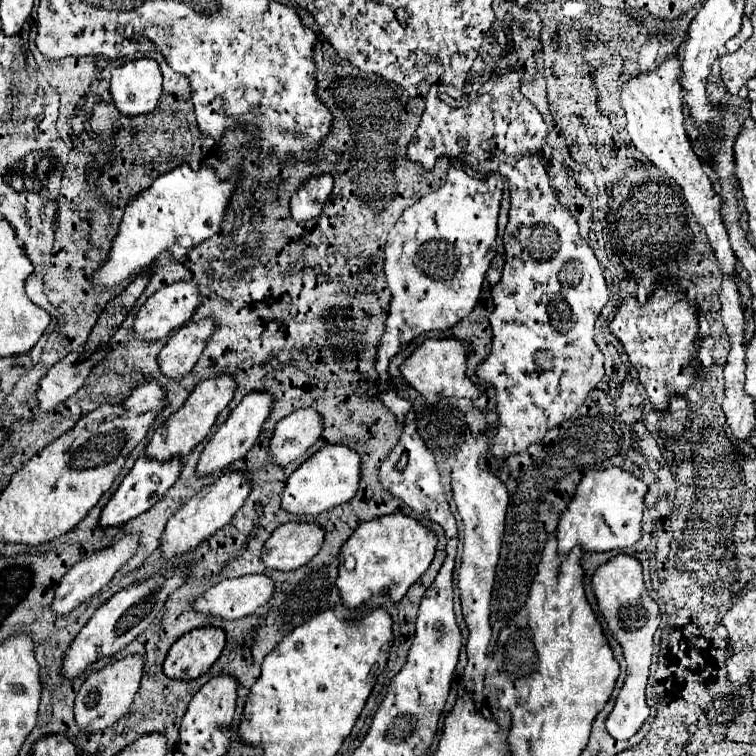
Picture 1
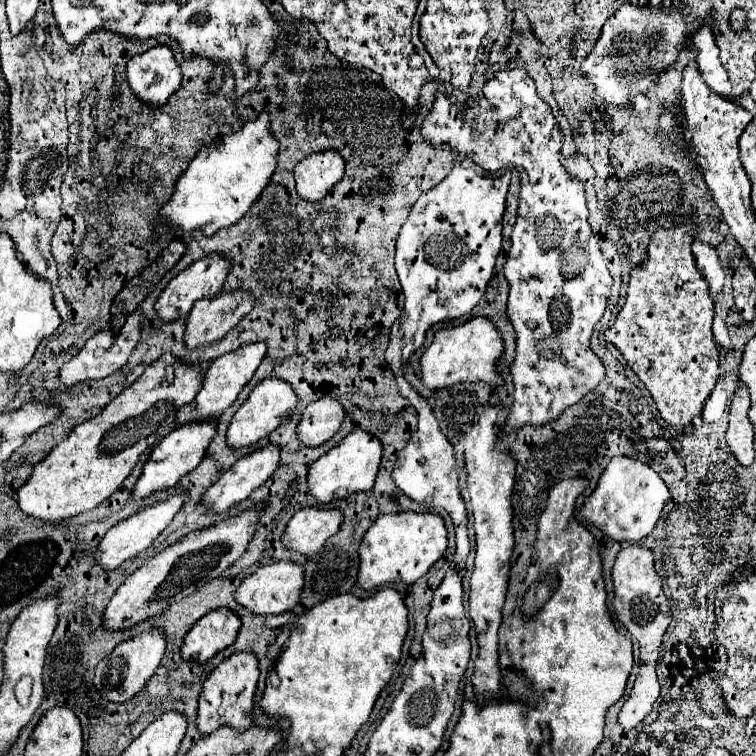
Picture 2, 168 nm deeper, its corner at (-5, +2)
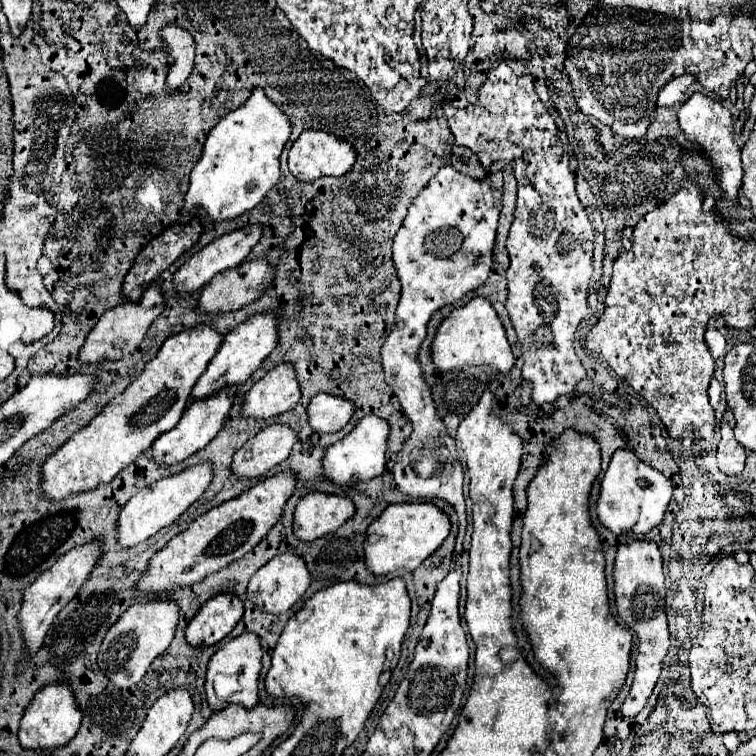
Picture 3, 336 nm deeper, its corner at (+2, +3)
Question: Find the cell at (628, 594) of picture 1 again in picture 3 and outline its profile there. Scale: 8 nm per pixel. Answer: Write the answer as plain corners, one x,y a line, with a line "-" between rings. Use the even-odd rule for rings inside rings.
631,541
619,545
613,579
615,579
617,613
639,639
633,685
621,707
623,717
631,719
645,707
645,701
649,699
653,687
657,685
661,663
669,649
669,631
667,631
667,617
665,617
665,585
663,585
663,571
661,571
661,553
657,545
653,541

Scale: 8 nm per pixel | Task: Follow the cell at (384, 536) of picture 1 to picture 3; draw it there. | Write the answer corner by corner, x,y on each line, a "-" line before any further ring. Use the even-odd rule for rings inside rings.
433,503
389,505
371,525
365,539
365,565
373,575
387,575
395,569
415,571
449,535
449,517

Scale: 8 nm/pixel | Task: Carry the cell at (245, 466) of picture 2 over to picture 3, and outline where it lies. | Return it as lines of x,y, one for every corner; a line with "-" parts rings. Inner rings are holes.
269,425
253,439
249,439
233,455
231,471
239,481
251,481
263,477
269,469
285,461
291,447
297,443
297,435
285,425

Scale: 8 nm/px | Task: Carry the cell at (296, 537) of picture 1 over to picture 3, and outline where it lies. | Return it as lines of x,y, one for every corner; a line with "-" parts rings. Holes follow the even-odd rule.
309,493
301,497
293,515
293,533
301,541
313,541
333,533
355,513
353,503
341,495

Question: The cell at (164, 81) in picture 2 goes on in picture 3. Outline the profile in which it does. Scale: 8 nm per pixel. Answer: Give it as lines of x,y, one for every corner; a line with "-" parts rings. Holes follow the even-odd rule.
165,25
161,29
161,41
165,43
167,57
171,61
165,85
169,89
179,89
193,69
193,57
195,57
193,37
177,25

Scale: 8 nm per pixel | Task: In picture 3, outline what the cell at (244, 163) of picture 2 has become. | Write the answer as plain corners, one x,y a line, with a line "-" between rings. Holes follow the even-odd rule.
255,87
249,101
225,115
207,135
203,153
189,177
185,211
201,207
211,221
227,221
257,207
267,191
279,181
279,155
291,135
289,119
273,105
261,87

